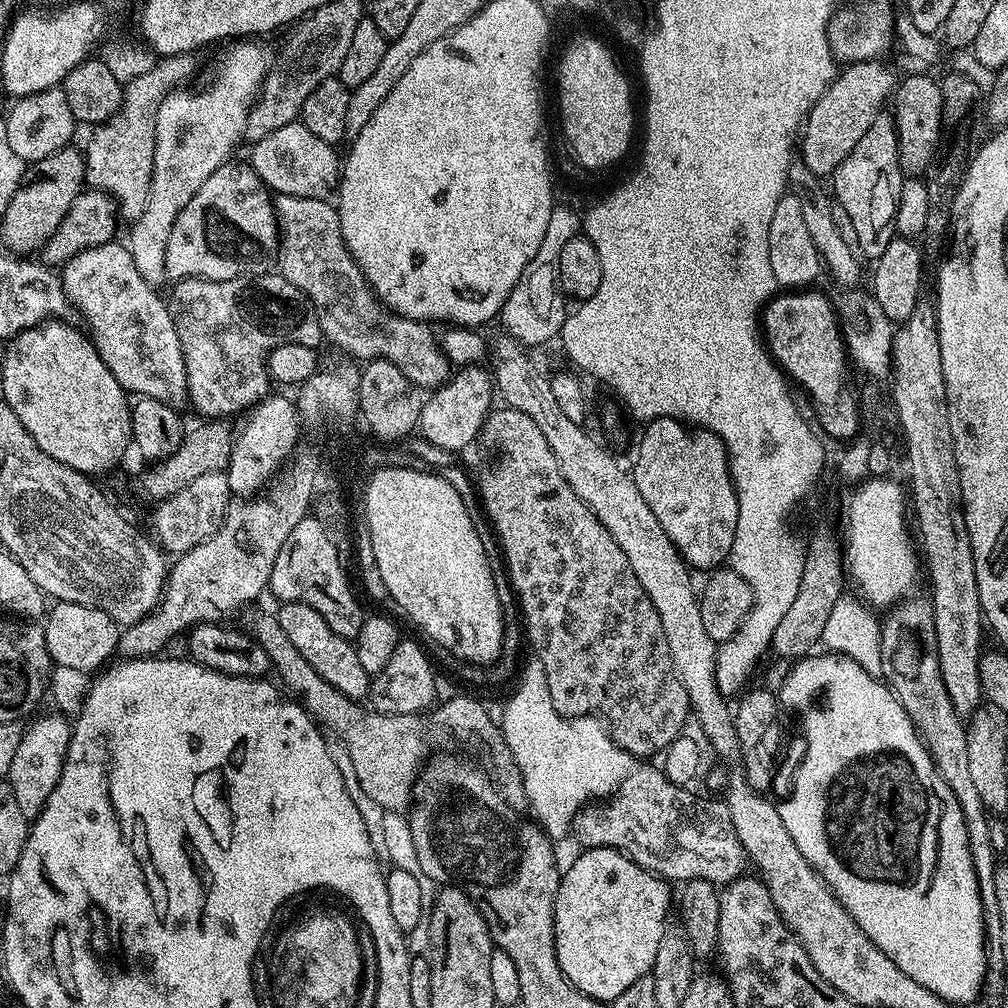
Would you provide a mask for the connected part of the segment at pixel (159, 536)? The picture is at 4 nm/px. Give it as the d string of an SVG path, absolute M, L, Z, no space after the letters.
M223 471L202 474L202 478L194 478L194 482L186 486L186 490L178 490L178 494L174 494L168 500L159 501L153 507L156 509L152 512L153 533L151 532L151 535L165 553L188 552L206 538L210 538L212 533L219 528L229 503L227 475Z

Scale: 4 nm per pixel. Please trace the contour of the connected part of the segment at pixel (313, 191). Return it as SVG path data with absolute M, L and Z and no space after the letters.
M301 122L282 126L274 130L274 134L266 134L266 138L255 141L251 147L252 169L273 193L322 200L337 191L342 175L342 160L339 155L336 157L337 149L312 134Z

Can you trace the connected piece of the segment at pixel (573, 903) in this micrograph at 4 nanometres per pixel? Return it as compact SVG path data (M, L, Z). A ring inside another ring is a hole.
M590 848L579 853L581 856L573 862L569 868L563 869L560 885L556 891L556 901L554 902L554 946L556 947L556 961L562 970L562 974L574 987L582 994L601 1002L611 1002L622 994L622 990L627 990L638 978L649 975L654 966L654 958L658 958L658 946L662 942L666 931L664 923L668 920L668 907L673 907L674 892L671 892L669 881L649 872L648 869L638 866L629 856L619 852L616 848Z

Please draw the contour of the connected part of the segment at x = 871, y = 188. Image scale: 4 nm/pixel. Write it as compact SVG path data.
M882 114L874 118L870 130L862 134L858 146L846 154L830 177L830 192L835 203L840 204L842 210L850 214L850 222L854 222L854 234L860 243L858 252L861 257L869 256L869 261L874 262L882 250L886 250L888 241L893 239L898 198L905 179L898 164L896 121L891 115Z

